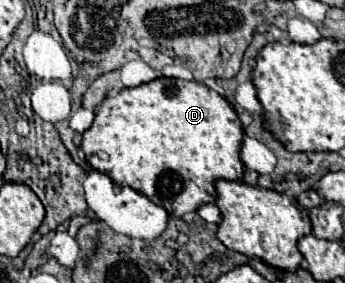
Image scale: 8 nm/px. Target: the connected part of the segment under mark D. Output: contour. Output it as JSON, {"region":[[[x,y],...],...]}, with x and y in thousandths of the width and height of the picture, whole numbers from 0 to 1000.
{"region":[[[458,272],[400,307],[354,314],[284,371],[272,435],[238,484],[238,534],[267,597],[313,618],[342,654],[400,668],[400,682],[435,696],[435,710],[470,724],[504,767],[568,746],[580,724],[620,717],[626,633],[696,640],[707,618],[707,583],[696,569],[707,484],[701,435],[649,343],[574,286]]]}

